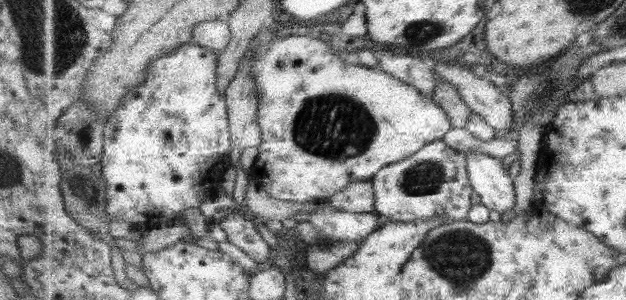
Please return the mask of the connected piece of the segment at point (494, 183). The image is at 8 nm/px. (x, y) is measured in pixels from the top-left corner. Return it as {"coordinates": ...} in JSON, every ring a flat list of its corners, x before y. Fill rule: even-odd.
{"coordinates":[[485,153,467,155,468,173,481,203,504,215,517,207,515,182,502,161]]}

